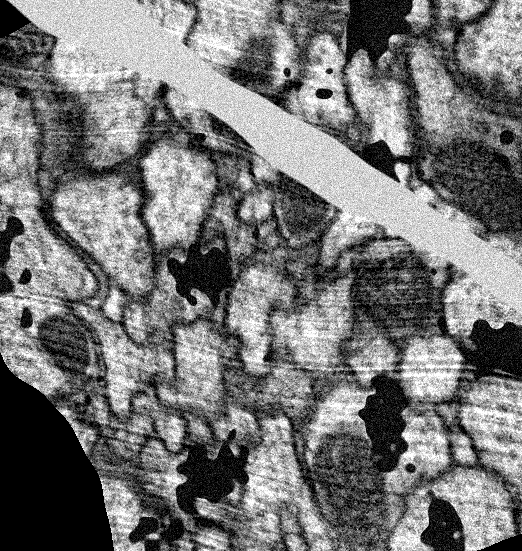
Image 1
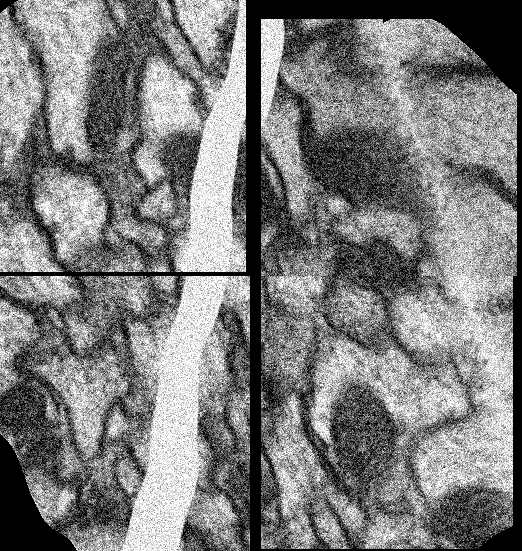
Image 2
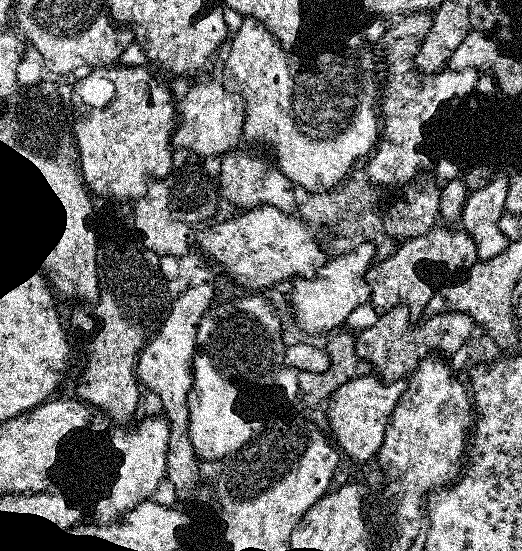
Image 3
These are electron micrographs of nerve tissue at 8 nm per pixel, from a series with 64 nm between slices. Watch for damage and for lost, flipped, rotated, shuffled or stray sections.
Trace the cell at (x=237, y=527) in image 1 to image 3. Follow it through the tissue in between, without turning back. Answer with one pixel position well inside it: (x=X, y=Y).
(x=511, y=74)

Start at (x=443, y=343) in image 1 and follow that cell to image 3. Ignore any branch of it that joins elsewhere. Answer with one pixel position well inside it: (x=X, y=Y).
(x=210, y=120)

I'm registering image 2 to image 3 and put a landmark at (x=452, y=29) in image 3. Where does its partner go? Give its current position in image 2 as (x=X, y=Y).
(x=326, y=528)

